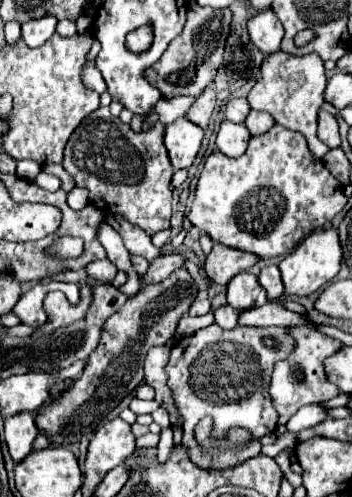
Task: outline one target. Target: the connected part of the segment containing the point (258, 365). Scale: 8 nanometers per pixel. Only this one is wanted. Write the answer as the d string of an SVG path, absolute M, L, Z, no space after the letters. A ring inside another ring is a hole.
M218 324L196 330L192 336L182 338L174 344L170 352L170 362L166 364L168 388L172 390L174 404L184 420L182 444L188 448L190 460L196 466L206 468L206 470L224 470L224 468L228 470L260 454L260 448L262 448L260 438L266 434L272 434L278 426L278 412L274 410L272 400L268 396L272 370L278 360L284 360L292 352L292 344L296 344L296 340L290 336L286 328L236 326L232 330L224 330ZM264 336L274 336L282 340L284 352L276 354L274 350L266 348L262 344ZM204 416L212 416L214 420L214 426L212 426L214 440L224 440L230 428L242 426L254 434L254 442L242 450L238 448L230 450L226 454L226 466L212 466L212 450L202 452L194 440L194 426Z

